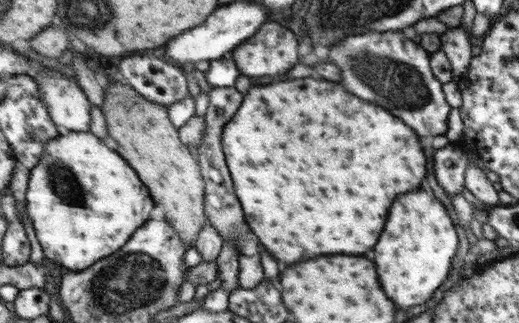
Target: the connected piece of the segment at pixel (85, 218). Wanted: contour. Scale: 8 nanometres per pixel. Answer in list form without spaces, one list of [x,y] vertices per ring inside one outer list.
[[[70,131],[67,135],[60,135],[52,139],[48,145],[45,146],[45,153],[41,161],[37,164],[37,167],[30,170],[28,188],[25,194],[25,206],[32,220],[32,225],[35,231],[37,231],[37,237],[39,237],[43,249],[45,249],[45,255],[47,255],[51,261],[55,261],[55,263],[59,263],[59,265],[71,269],[71,272],[80,272],[91,267],[93,263],[101,261],[103,257],[113,255],[113,253],[119,251],[123,245],[127,245],[127,241],[133,237],[133,231],[135,231],[137,227],[141,227],[141,225],[147,221],[147,213],[149,213],[149,209],[152,208],[154,203],[152,196],[149,197],[149,195],[150,193],[147,193],[145,185],[141,183],[141,180],[137,178],[136,173],[133,171],[133,166],[117,150],[114,150],[94,133]]]

